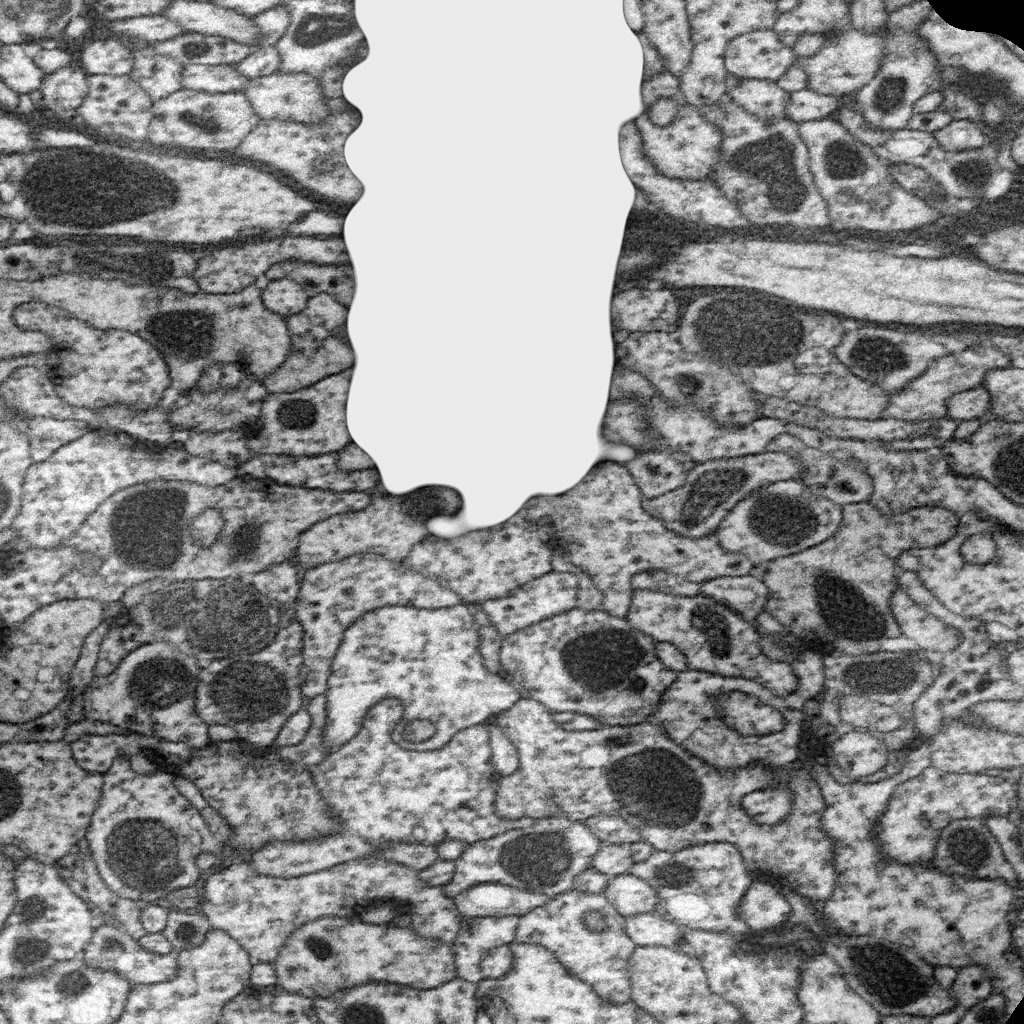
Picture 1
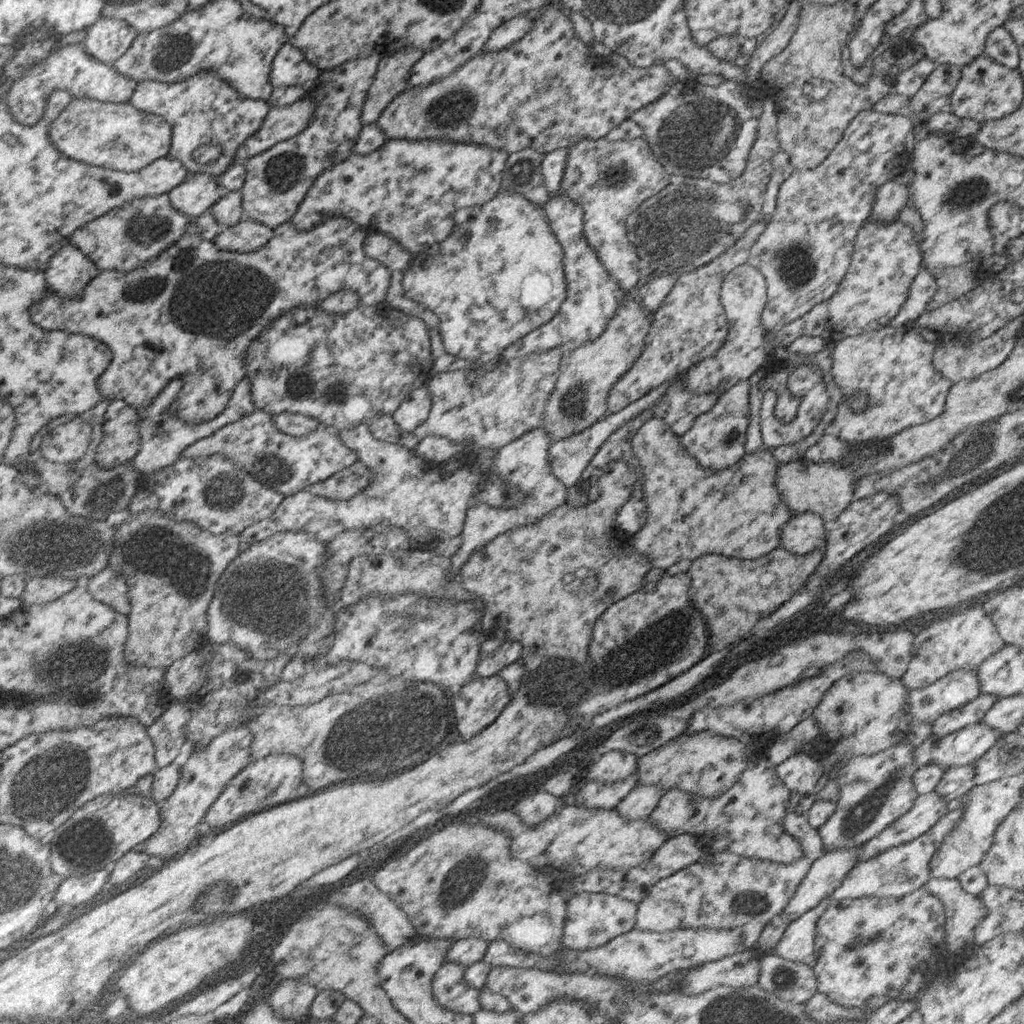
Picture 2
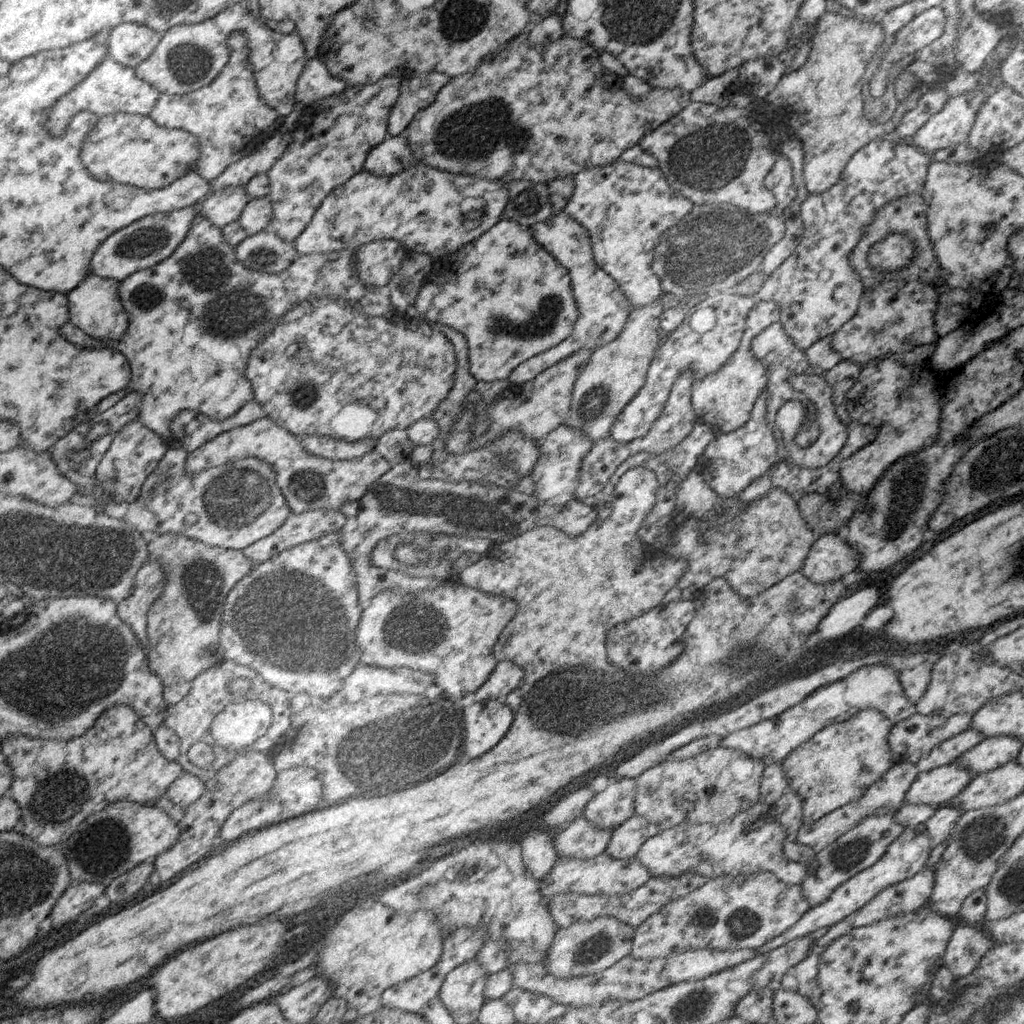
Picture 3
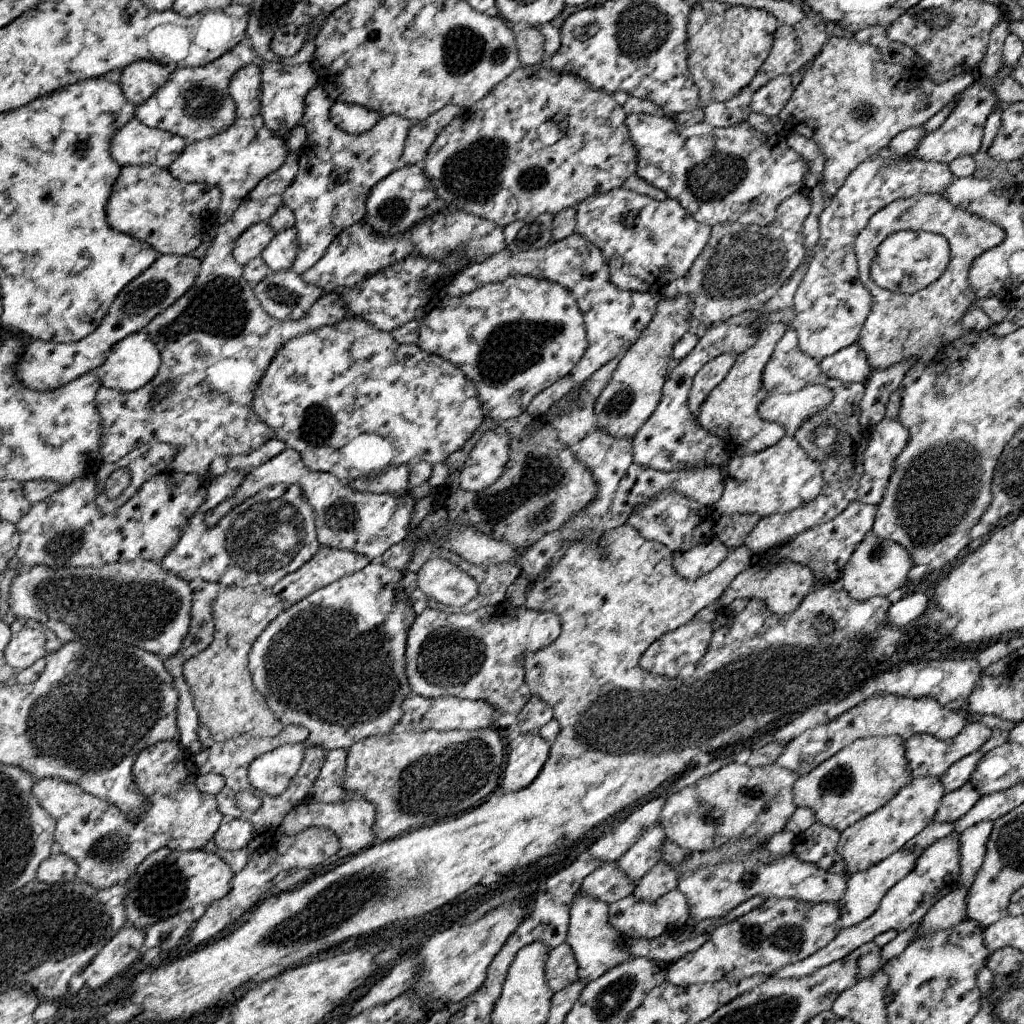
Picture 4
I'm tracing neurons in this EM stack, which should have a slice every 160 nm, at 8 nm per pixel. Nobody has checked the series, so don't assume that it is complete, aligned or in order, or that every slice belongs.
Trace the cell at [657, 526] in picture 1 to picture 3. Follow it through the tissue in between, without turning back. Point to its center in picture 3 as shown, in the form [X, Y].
[298, 529]

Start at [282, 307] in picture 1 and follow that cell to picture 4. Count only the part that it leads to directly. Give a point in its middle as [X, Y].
[878, 567]

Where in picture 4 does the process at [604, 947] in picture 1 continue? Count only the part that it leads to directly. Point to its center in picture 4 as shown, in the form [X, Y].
[236, 161]

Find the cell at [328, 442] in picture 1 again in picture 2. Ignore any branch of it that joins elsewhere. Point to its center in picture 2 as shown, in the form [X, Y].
[716, 441]

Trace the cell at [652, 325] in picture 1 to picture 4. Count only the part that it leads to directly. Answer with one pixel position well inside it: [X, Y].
[529, 753]

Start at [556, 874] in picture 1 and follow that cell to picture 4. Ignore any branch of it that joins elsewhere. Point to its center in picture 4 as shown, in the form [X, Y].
[336, 170]

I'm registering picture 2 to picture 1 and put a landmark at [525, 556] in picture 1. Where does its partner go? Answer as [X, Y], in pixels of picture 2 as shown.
[447, 432]

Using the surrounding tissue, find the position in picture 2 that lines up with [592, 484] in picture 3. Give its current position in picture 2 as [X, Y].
[584, 463]

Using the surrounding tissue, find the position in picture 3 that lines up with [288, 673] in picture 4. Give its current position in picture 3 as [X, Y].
[258, 631]

